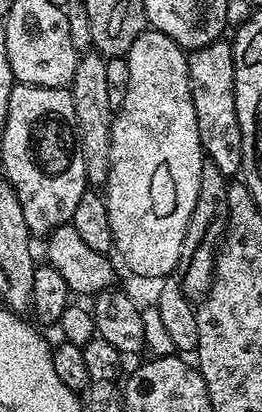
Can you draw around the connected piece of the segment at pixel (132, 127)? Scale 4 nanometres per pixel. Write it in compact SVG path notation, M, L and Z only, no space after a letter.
M147 30L132 42L125 58L128 62L128 86L124 94L122 107L117 109L112 126L112 138L110 139L110 169L104 185L104 195L108 206L108 222L112 222L112 238L114 239L113 251L122 255L122 260L138 276L146 280L161 281L169 277L170 272L182 263L182 247L188 230L188 222L192 218L192 206L196 206L196 194L200 194L200 170L204 163L204 153L200 142L200 130L196 126L196 110L192 106L192 94L190 93L190 79L188 78L187 53L176 42L172 42L170 36L165 36L153 30Z

